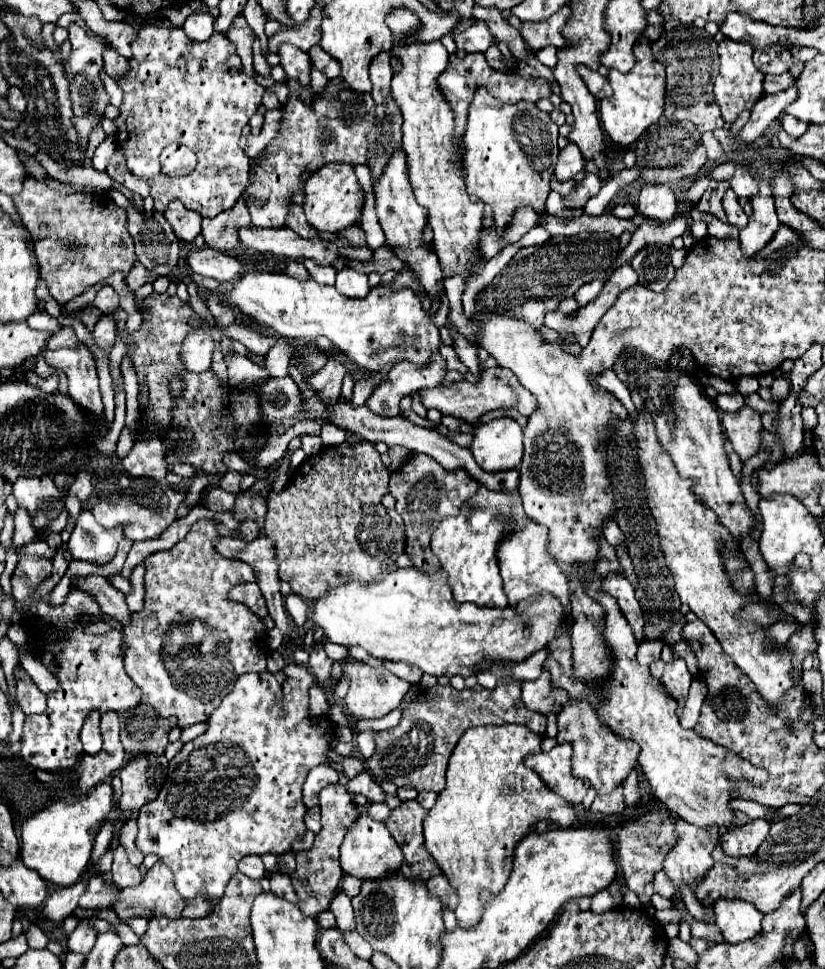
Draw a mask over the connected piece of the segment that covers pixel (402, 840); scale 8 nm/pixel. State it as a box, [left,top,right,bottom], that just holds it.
[385,800,441,880]

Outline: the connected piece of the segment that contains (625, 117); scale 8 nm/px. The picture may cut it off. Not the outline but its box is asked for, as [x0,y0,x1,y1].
[599,36,665,146]

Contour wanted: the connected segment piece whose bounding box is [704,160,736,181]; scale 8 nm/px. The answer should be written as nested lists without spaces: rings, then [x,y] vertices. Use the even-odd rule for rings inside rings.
[[[733,160],[726,161],[711,169],[704,176],[711,176],[713,180],[722,181],[731,178],[735,172],[736,162]]]

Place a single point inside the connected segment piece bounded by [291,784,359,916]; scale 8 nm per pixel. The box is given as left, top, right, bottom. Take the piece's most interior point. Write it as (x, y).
(316, 878)

